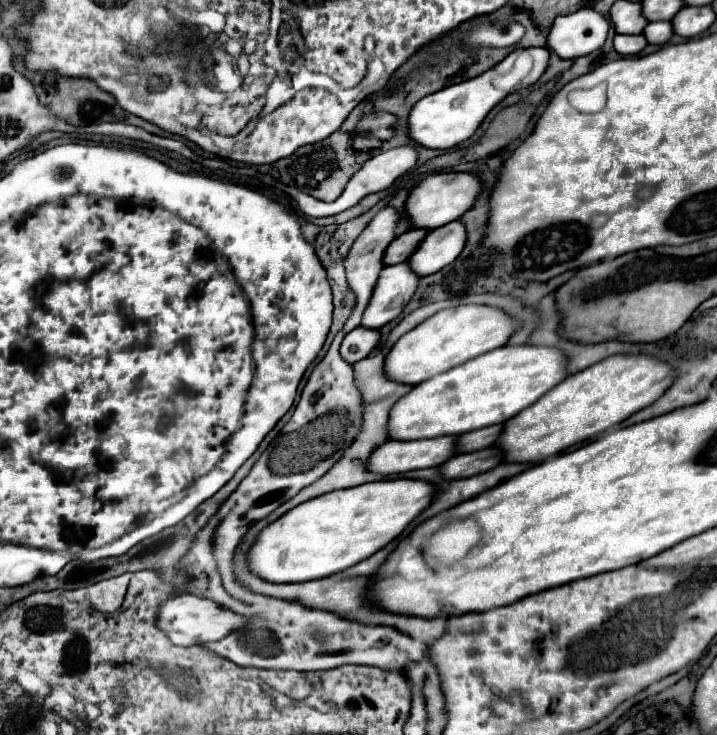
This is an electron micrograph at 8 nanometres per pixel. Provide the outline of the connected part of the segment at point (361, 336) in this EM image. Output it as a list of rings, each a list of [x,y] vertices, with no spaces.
[[[357,327],[353,329],[341,343],[341,355],[349,363],[357,363],[365,359],[377,345],[379,345],[381,333],[377,329]]]

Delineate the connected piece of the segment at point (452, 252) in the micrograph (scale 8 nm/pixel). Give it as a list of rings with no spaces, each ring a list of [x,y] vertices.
[[[461,221],[447,223],[427,233],[423,243],[417,247],[415,255],[409,259],[411,269],[425,277],[441,271],[453,263],[465,247],[465,225]]]

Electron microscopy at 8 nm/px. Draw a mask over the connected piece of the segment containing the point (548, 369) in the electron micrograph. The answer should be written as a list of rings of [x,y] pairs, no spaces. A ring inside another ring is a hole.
[[[505,345],[483,353],[479,359],[471,359],[463,365],[457,365],[441,375],[435,375],[409,391],[401,403],[393,405],[389,415],[389,435],[391,439],[411,441],[411,439],[429,439],[441,435],[463,435],[481,427],[489,427],[495,423],[505,423],[523,409],[531,407],[539,401],[547,391],[557,387],[563,379],[567,379],[565,371],[565,355],[557,351],[557,347],[535,347],[535,345]]]

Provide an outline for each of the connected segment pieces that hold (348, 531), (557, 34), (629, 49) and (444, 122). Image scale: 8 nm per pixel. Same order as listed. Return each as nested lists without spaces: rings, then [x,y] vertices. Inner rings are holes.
[[[387,479],[365,483],[361,487],[351,487],[345,491],[331,491],[329,495],[321,495],[317,499],[311,499],[309,503],[301,503],[301,507],[287,511],[275,523],[265,527],[249,551],[249,567],[253,569],[253,573],[273,583],[323,579],[325,575],[345,571],[345,567],[353,567],[353,563],[367,559],[369,555],[377,553],[381,547],[397,539],[409,527],[409,523],[433,503],[437,493],[437,487],[423,479]]]
[[[583,7],[571,15],[557,17],[547,47],[551,47],[561,59],[577,59],[597,51],[609,31],[609,21],[593,7]]]
[[[615,35],[615,51],[621,55],[637,55],[645,45],[645,35]]]
[[[541,47],[515,49],[501,63],[487,69],[485,73],[469,81],[443,87],[441,91],[423,97],[409,115],[411,139],[429,149],[449,149],[467,141],[495,105],[499,105],[509,93],[535,85],[545,73],[547,65],[549,65],[547,49],[541,49]]]

